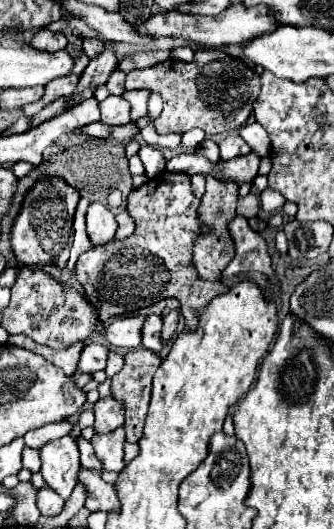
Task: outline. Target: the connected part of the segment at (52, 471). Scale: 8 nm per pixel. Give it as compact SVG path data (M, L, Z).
M66 435L62 439L50 441L40 449L42 455L42 477L44 481L62 497L68 499L74 485L78 483L80 471L80 451L76 437Z

